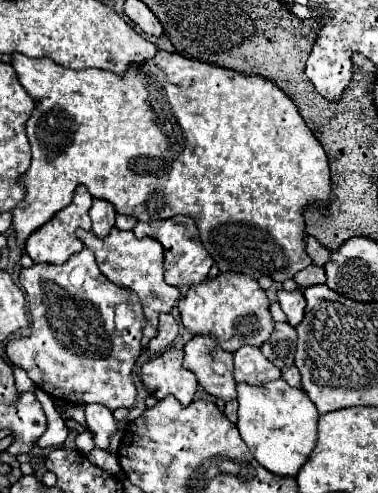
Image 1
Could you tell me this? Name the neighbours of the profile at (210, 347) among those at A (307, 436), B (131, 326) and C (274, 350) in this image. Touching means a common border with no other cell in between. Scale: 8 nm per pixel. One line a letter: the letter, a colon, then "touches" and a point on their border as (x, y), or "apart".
A: touches (236, 391)
B: apart
C: apart

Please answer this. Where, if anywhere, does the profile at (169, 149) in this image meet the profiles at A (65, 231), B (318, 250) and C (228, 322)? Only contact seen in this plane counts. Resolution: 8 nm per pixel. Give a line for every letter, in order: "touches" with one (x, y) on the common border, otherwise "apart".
A: touches (61, 209)
B: touches (306, 251)
C: touches (241, 273)

